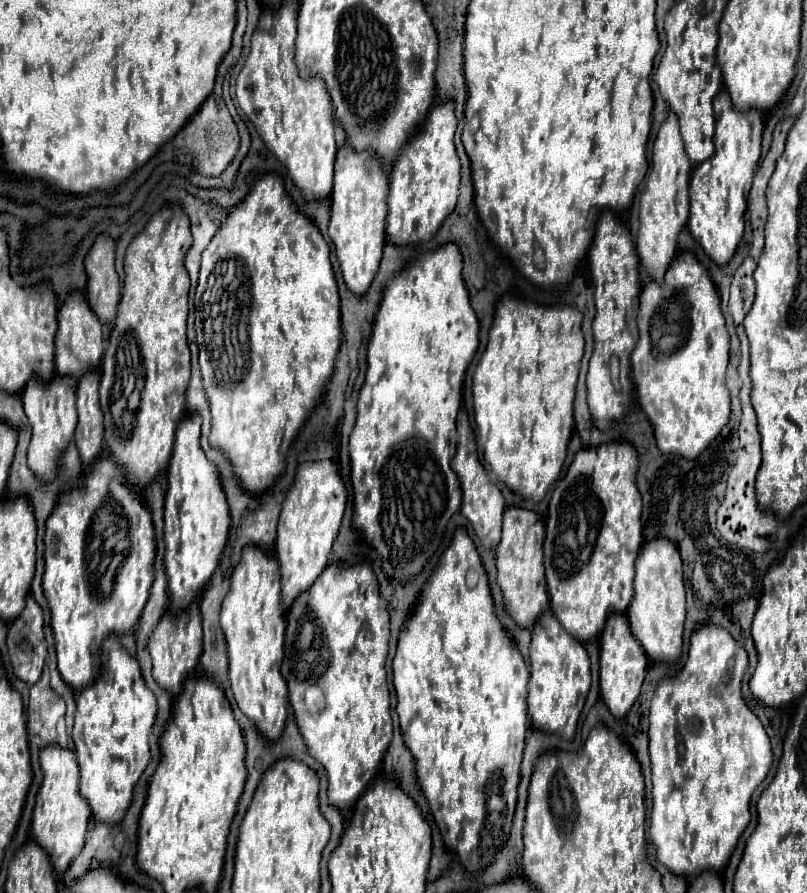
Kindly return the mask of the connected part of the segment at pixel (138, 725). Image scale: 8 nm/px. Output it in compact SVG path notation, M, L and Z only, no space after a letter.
M110 638L108 642L104 642L102 680L78 692L76 708L78 710L76 710L72 738L74 738L74 748L76 748L74 754L80 766L80 786L78 786L80 794L88 800L92 808L92 818L96 822L102 822L108 826L120 824L132 802L134 786L150 762L150 736L152 736L152 726L156 720L158 704L156 704L154 694L144 684L138 662L122 648L118 638Z

